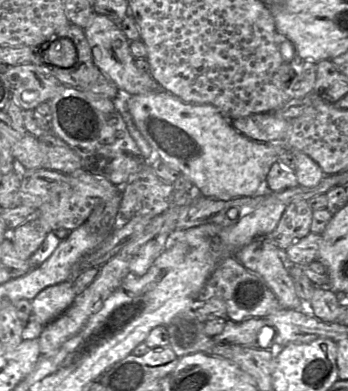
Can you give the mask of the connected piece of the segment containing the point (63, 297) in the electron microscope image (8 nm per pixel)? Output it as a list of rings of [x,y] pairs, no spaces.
[[[73,280],[49,286],[31,301],[32,314],[42,325],[46,325],[67,310],[76,296]]]

